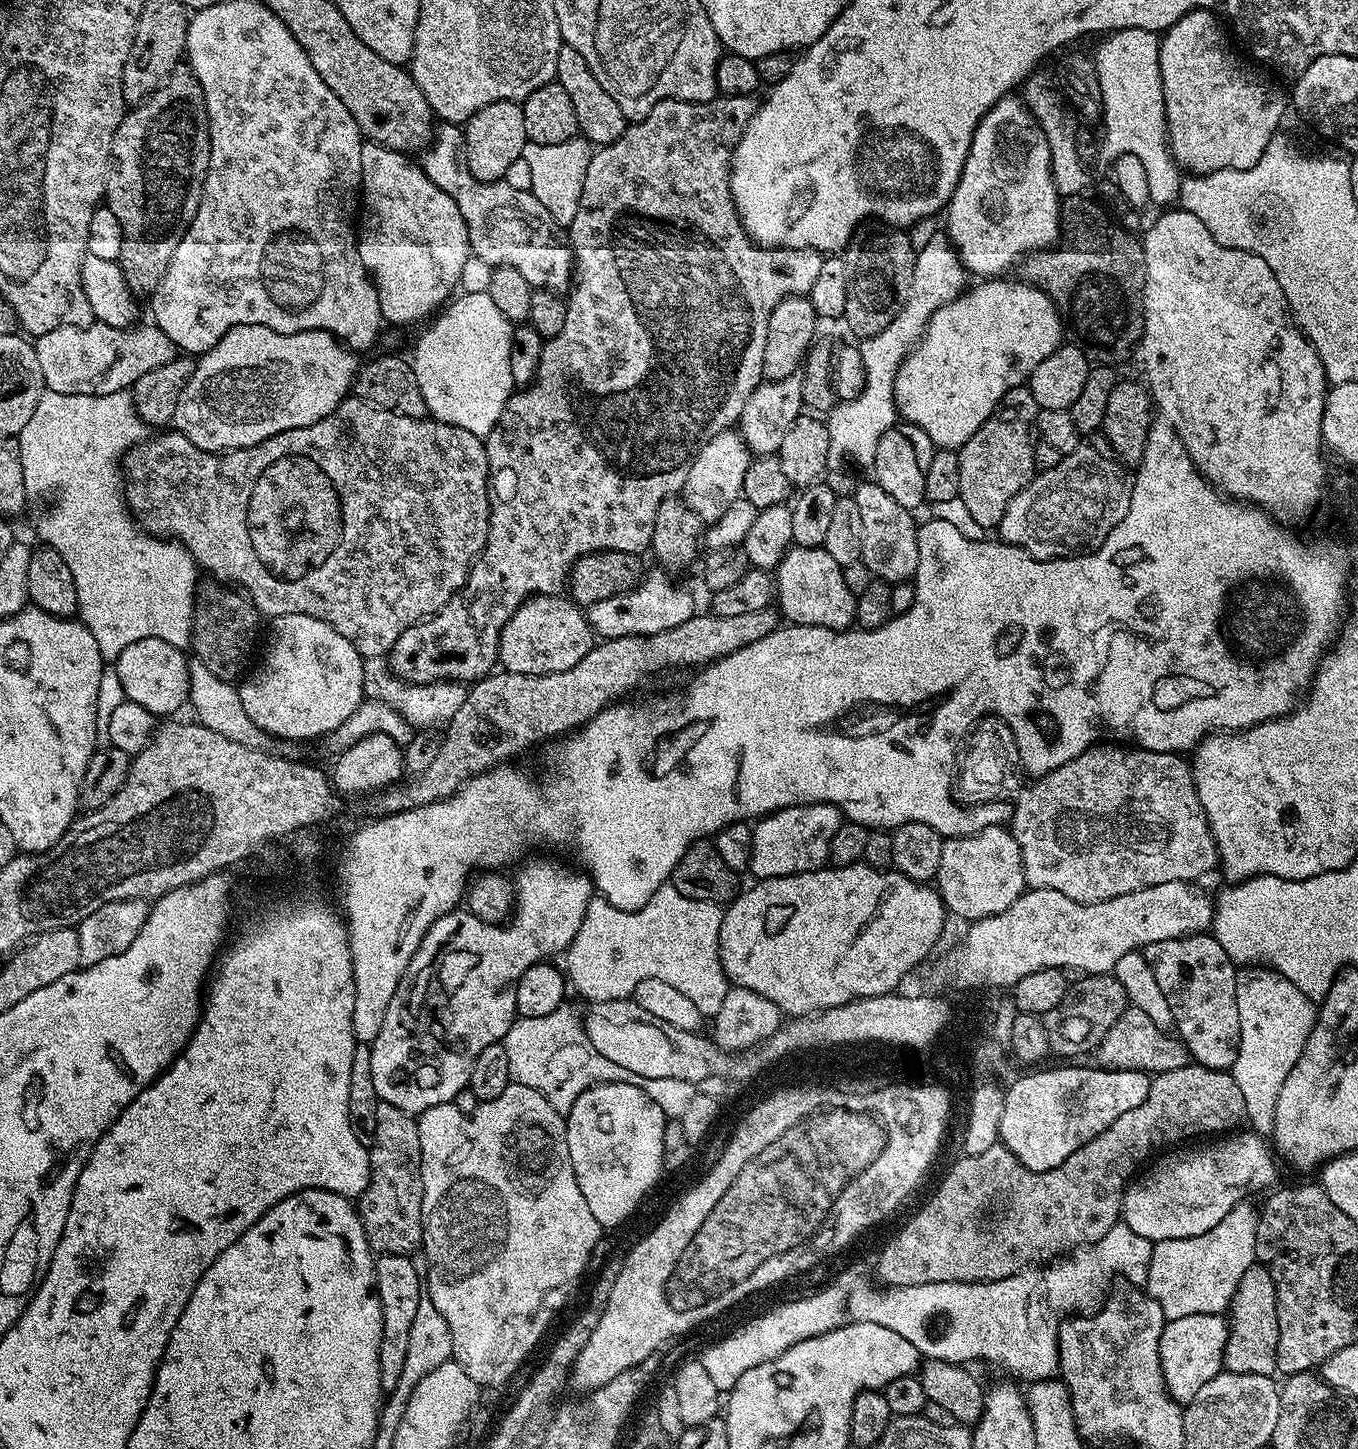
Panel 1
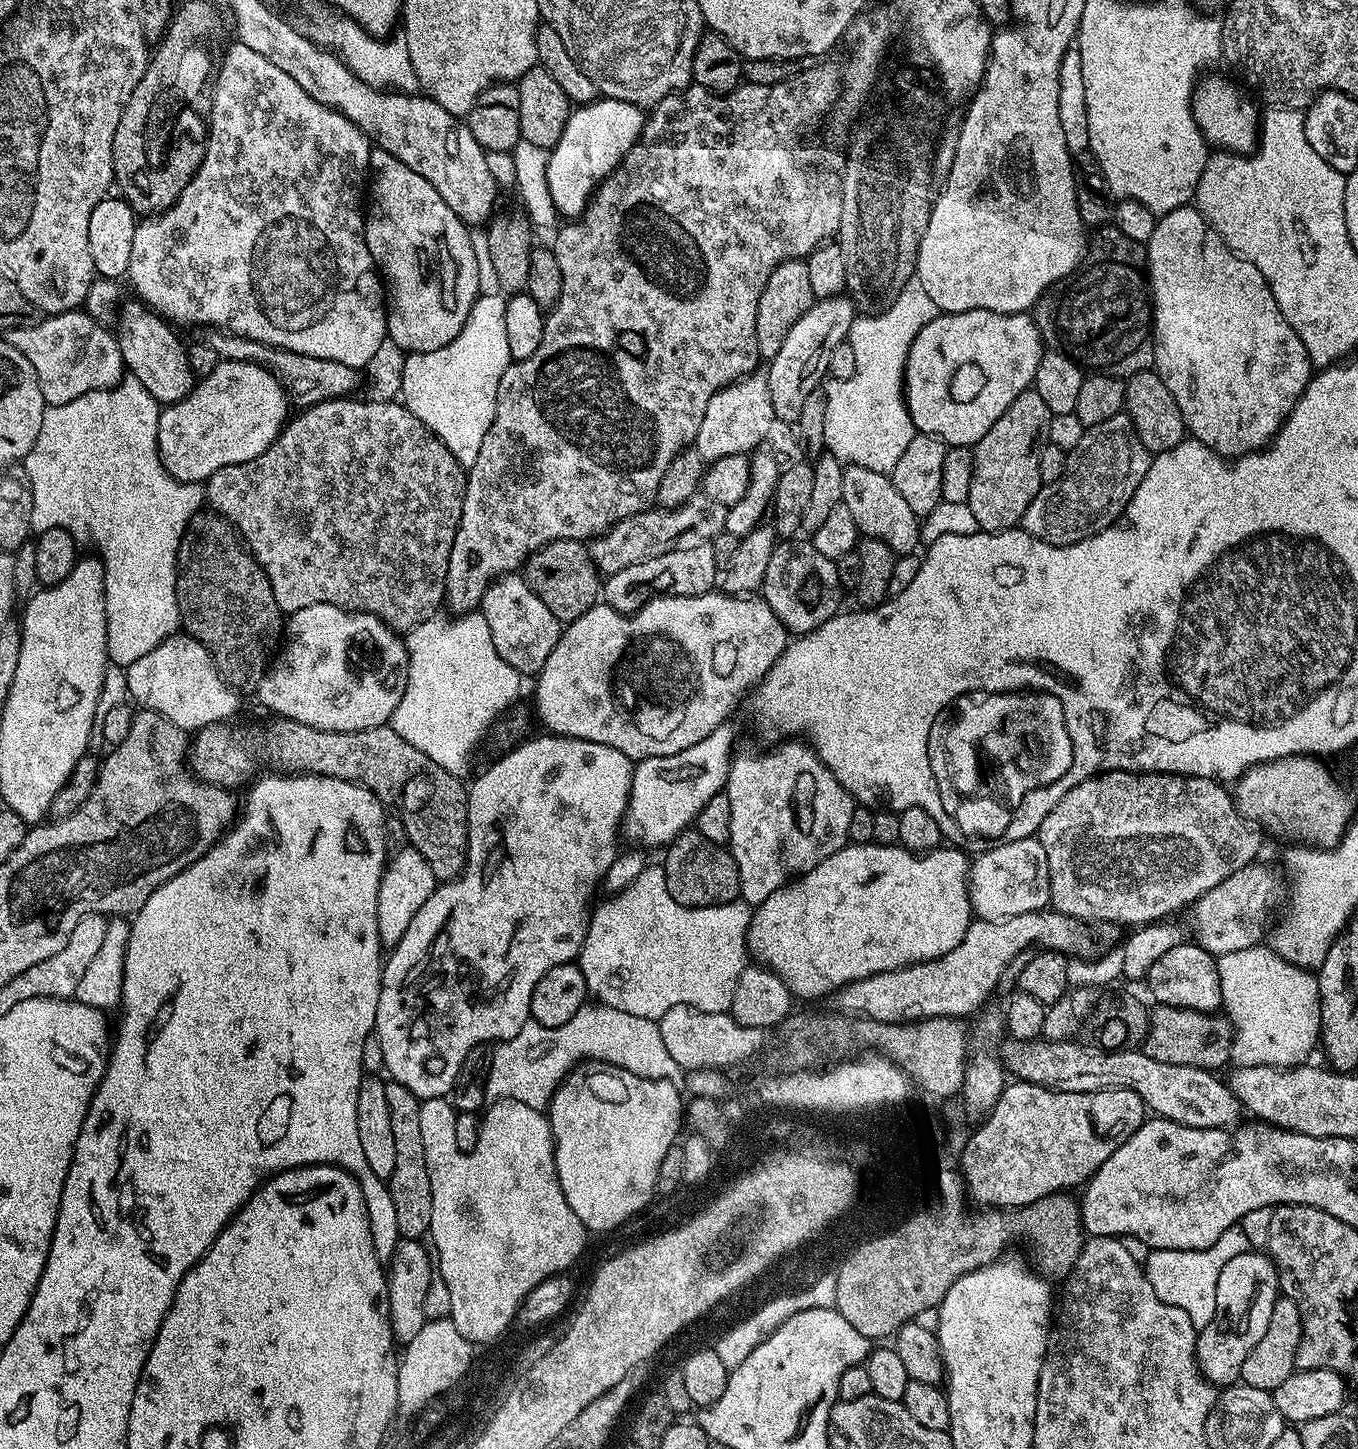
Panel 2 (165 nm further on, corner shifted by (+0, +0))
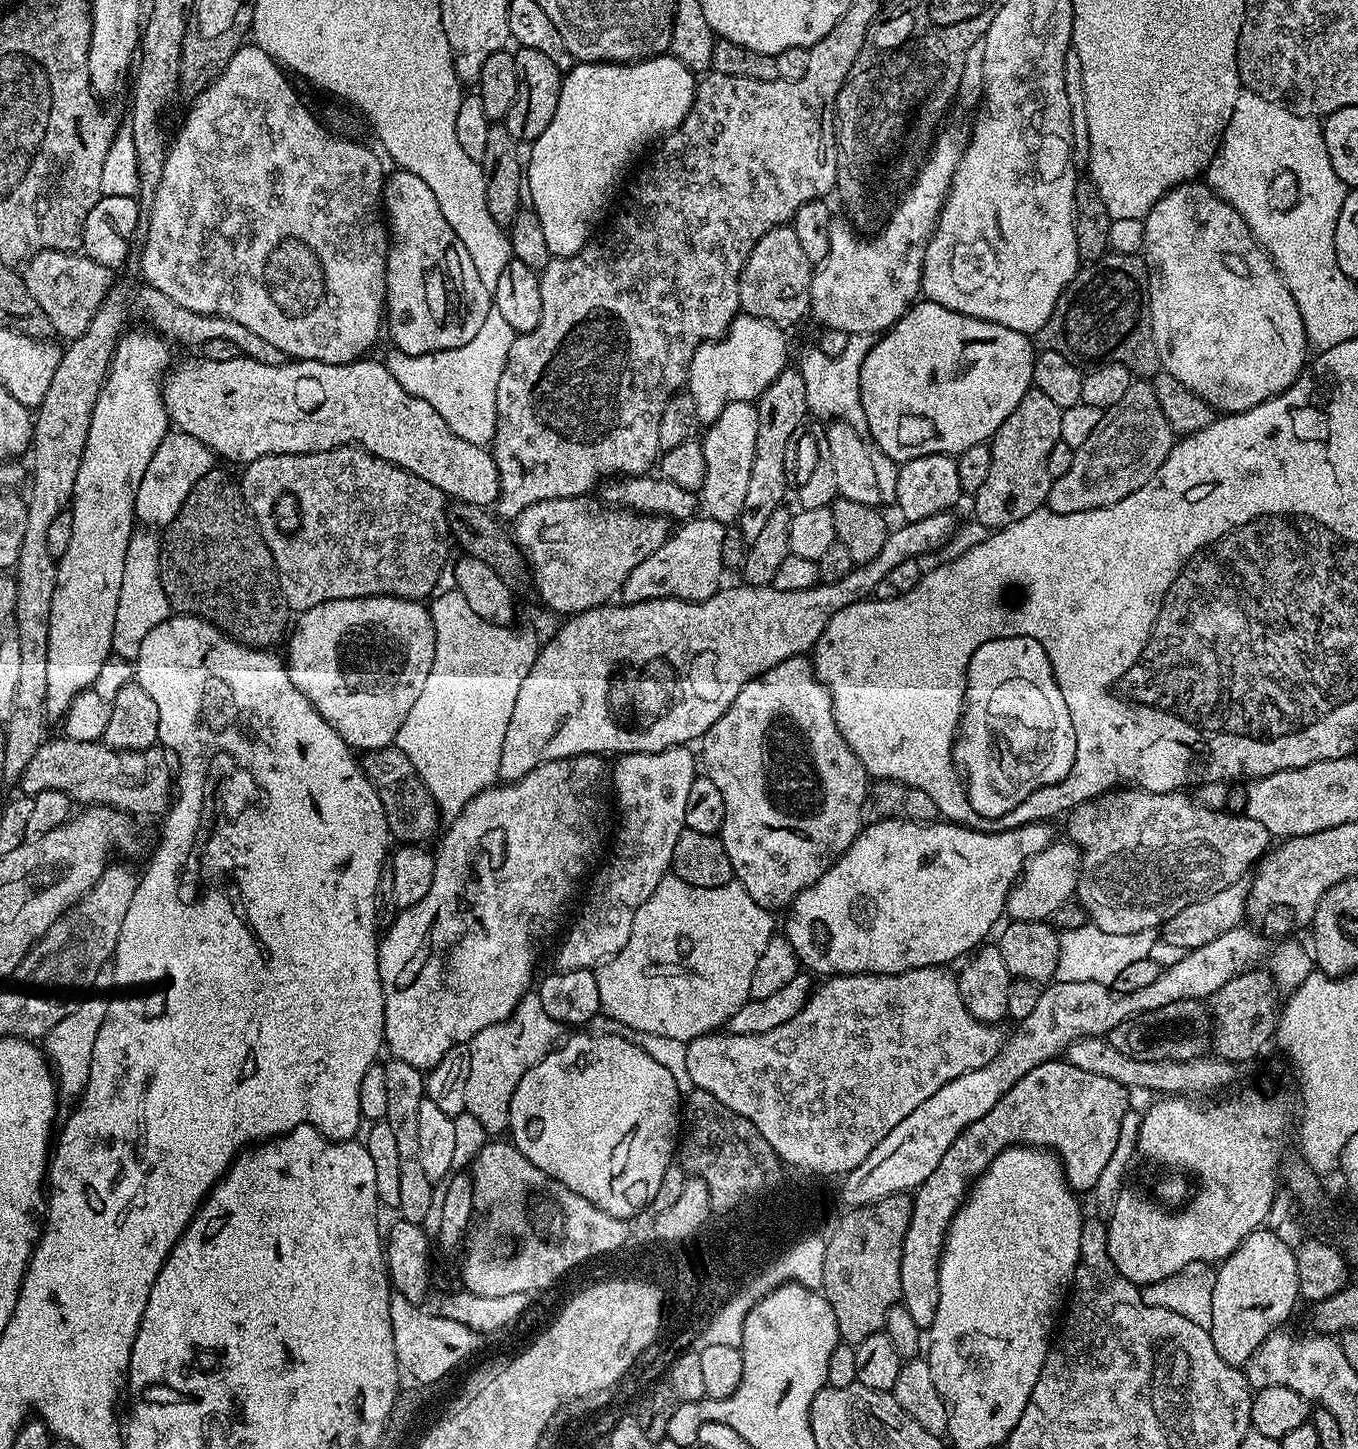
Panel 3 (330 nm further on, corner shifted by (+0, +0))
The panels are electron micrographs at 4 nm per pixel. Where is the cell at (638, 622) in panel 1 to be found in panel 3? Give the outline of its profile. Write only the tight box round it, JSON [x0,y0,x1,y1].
[622,518,726,604]

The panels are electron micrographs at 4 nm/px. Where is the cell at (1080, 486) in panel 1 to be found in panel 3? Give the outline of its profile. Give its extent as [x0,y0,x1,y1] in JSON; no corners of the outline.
[1046,378,1174,514]

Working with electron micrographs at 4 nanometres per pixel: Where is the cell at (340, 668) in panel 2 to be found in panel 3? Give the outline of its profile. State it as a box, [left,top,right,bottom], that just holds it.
[286,596,436,753]

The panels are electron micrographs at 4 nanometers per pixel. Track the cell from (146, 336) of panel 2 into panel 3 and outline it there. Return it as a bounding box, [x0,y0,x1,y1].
[162,354,451,466]

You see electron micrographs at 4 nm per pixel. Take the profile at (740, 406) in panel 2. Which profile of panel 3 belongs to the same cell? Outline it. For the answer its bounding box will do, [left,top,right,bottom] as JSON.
[686,316,789,425]

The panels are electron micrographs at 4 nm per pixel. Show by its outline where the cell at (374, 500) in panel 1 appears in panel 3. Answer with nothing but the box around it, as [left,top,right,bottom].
[239,444,450,614]

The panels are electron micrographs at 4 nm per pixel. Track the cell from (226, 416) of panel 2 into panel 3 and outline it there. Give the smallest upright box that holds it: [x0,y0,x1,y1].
[135,430,214,526]

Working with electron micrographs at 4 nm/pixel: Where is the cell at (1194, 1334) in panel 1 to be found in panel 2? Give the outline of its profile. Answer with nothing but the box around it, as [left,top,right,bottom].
[1196,1250,1280,1386]

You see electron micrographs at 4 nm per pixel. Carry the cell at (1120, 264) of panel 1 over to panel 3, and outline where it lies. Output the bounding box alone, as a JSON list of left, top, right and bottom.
[1034,251,1162,378]

